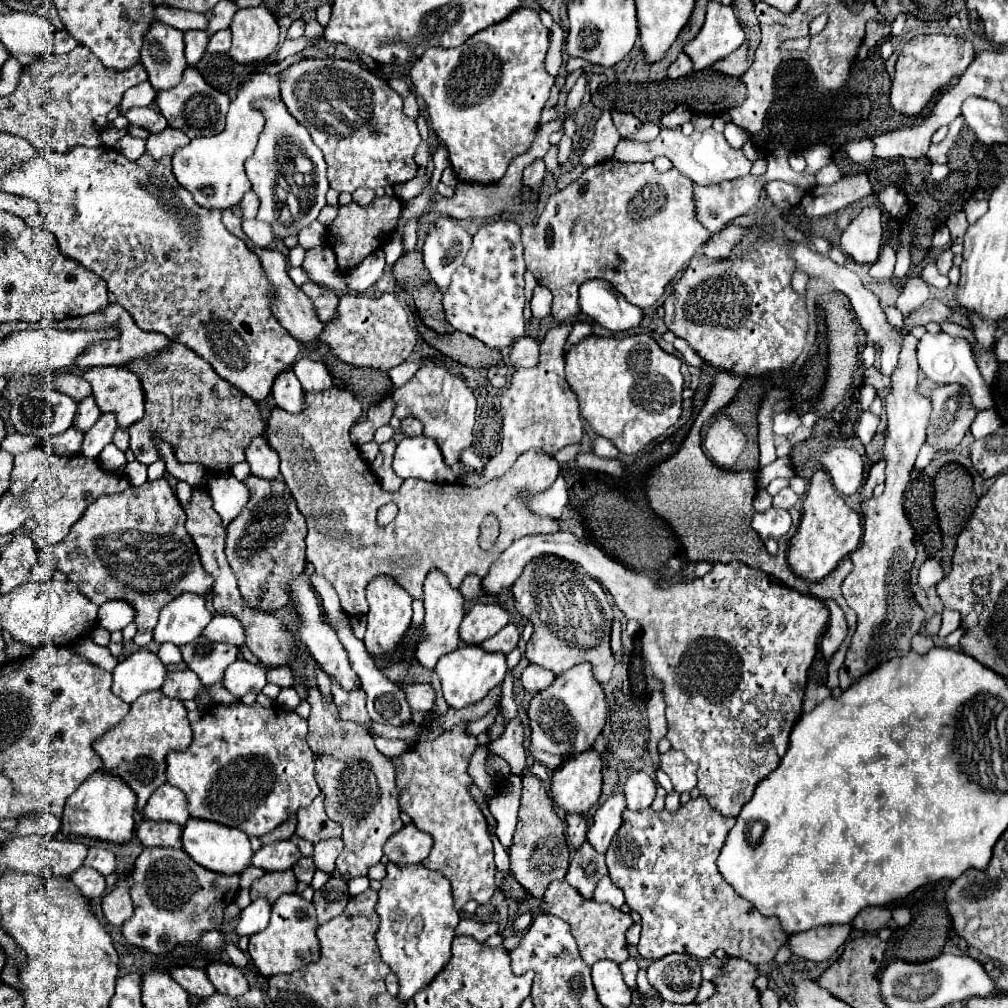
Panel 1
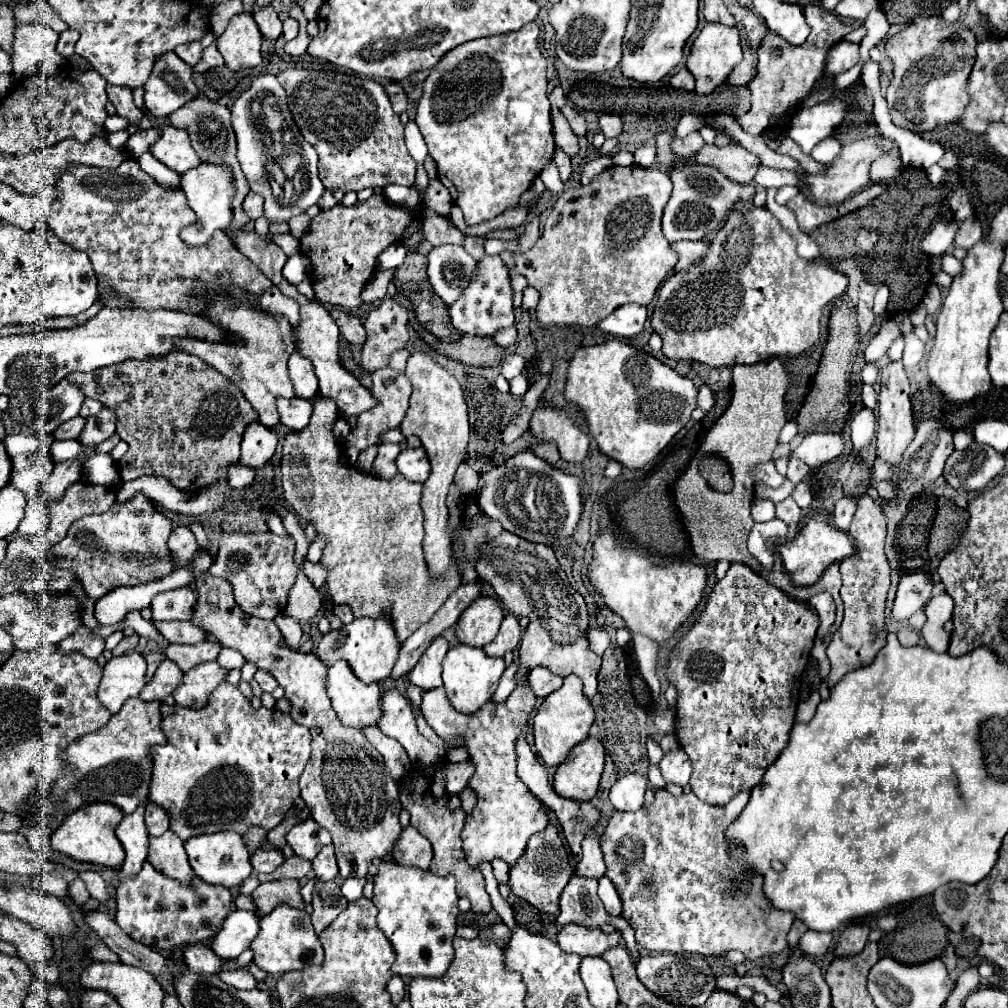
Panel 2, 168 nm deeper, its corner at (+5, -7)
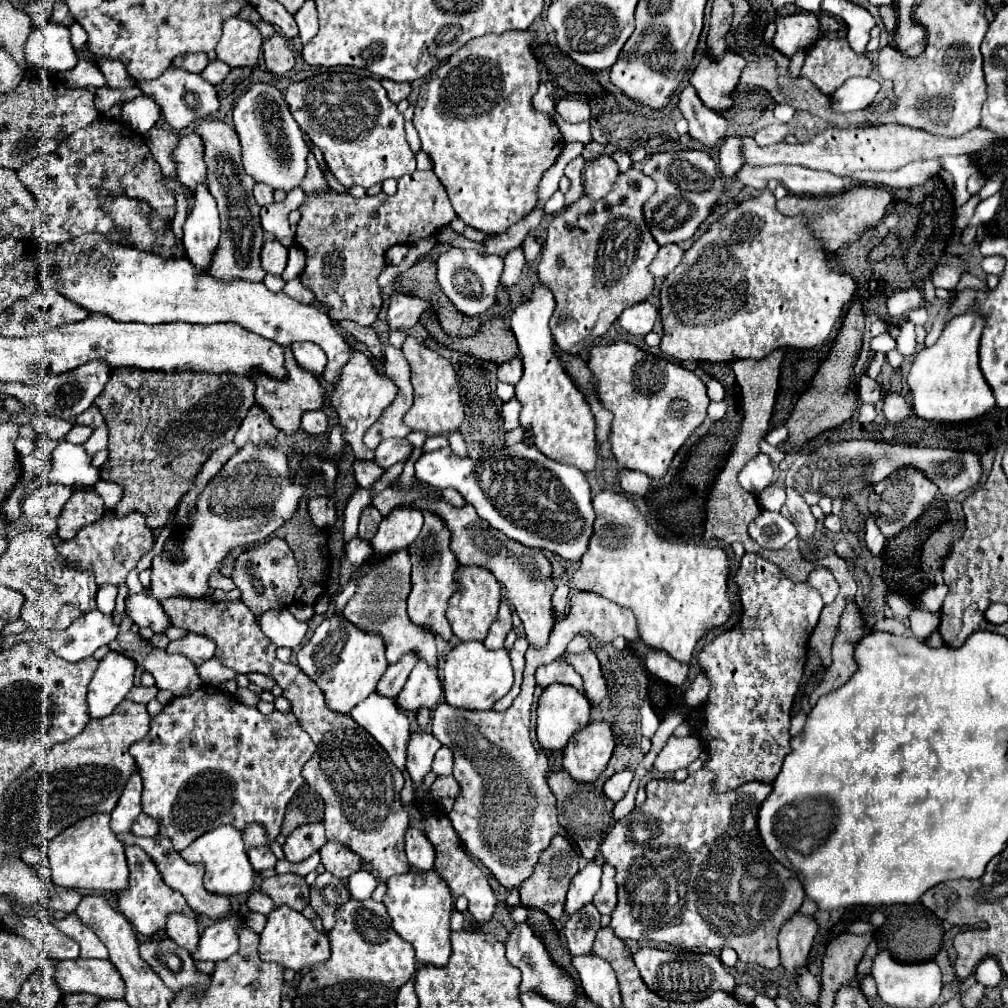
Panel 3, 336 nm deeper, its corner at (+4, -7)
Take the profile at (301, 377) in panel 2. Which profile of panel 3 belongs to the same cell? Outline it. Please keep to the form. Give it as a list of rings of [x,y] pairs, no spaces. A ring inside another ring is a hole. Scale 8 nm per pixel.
[[[295,342],[295,344],[291,344],[291,350],[295,354],[297,364],[301,364],[301,368],[305,368],[307,372],[313,372],[313,376],[319,376],[319,378],[323,376],[327,356],[317,344],[313,344],[313,342]]]

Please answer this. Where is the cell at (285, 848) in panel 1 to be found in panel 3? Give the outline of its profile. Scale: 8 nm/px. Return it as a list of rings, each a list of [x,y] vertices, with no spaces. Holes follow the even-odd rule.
[[[267,846],[265,848],[251,848],[251,850],[247,850],[247,856],[249,856],[249,862],[255,872],[275,868],[275,864],[277,864],[275,854]]]

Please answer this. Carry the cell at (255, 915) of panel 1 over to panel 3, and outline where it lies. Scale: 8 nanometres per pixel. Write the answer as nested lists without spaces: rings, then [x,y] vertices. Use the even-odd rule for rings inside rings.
[[[239,914],[227,916],[215,924],[211,924],[199,940],[199,948],[193,954],[193,960],[227,960],[229,956],[237,954],[239,948],[239,926],[243,918]]]

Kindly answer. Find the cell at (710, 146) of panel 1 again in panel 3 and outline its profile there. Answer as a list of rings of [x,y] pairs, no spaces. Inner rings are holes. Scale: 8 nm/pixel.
[[[875,124],[875,126],[859,126],[859,128],[827,128],[817,134],[811,142],[801,144],[773,144],[773,146],[757,146],[751,136],[741,138],[741,152],[745,166],[769,166],[769,164],[801,164],[815,170],[827,170],[837,176],[849,176],[859,170],[899,170],[901,166],[915,162],[937,158],[945,154],[971,154],[985,148],[991,148],[999,136],[989,130],[973,128],[971,132],[959,138],[933,136],[923,130],[915,130],[899,124]]]

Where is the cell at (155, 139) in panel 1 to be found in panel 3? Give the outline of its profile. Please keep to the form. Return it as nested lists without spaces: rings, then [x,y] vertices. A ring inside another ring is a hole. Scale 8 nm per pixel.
[[[191,132],[179,136],[177,148],[171,152],[177,164],[177,180],[187,188],[195,190],[197,184],[205,184],[205,162],[203,162],[203,142]]]

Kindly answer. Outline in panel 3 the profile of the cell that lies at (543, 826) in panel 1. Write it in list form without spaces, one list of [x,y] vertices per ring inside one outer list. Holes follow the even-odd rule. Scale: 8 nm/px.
[[[561,834],[553,836],[549,848],[545,848],[537,860],[537,868],[533,870],[533,876],[529,876],[529,880],[525,880],[519,886],[519,896],[521,896],[521,904],[525,908],[539,908],[543,912],[549,914],[549,918],[559,920],[563,916],[565,910],[565,892],[569,888],[571,878],[579,872],[579,854],[573,848],[573,844],[563,838]]]

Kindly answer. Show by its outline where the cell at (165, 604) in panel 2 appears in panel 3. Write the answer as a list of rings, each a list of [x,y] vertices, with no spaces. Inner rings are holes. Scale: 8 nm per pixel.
[[[255,444],[241,448],[205,486],[197,504],[197,512],[191,516],[187,528],[179,532],[185,558],[177,562],[167,562],[161,554],[153,558],[151,596],[159,604],[171,596],[205,596],[209,590],[209,574],[219,570],[221,560],[233,546],[245,546],[263,540],[293,516],[297,502],[307,492],[307,486],[303,482],[291,480],[289,474],[287,456],[281,450]]]

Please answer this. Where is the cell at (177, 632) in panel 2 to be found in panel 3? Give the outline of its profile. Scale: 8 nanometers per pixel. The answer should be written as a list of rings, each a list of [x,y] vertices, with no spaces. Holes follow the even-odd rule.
[[[145,592],[135,594],[127,600],[129,614],[139,628],[151,628],[155,634],[165,634],[173,624],[165,616],[163,608]]]

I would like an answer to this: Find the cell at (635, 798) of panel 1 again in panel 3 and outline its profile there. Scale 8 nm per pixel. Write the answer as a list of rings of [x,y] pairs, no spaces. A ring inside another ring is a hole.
[[[623,770],[623,772],[613,774],[613,776],[603,784],[605,796],[609,796],[609,800],[613,800],[613,802],[619,802],[619,800],[627,794],[631,780],[633,780],[633,772],[631,772],[631,770]]]

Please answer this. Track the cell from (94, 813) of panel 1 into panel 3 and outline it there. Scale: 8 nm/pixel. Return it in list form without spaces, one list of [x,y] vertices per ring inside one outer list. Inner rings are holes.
[[[93,814],[77,824],[65,828],[47,844],[49,864],[53,870],[53,882],[67,888],[83,888],[91,892],[121,892],[127,888],[127,860],[125,846],[109,828],[109,814]]]

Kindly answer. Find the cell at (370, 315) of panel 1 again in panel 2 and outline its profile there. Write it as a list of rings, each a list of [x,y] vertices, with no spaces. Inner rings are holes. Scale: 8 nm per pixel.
[[[384,298],[382,304],[372,310],[364,322],[366,344],[362,348],[362,368],[374,372],[388,366],[388,358],[394,350],[404,348],[408,342],[408,312],[394,300]]]

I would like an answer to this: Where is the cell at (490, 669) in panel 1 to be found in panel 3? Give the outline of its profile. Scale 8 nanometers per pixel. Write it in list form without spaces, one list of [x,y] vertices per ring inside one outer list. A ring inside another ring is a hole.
[[[461,642],[445,656],[443,696],[455,708],[491,710],[493,704],[511,690],[511,686],[513,668],[507,650],[487,650],[483,642]]]

